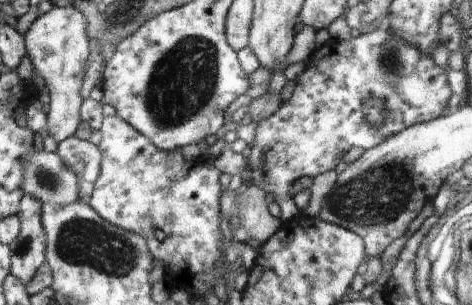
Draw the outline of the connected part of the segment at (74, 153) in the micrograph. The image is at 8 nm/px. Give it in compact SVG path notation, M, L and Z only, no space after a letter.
M69 137L57 147L64 167L71 169L79 181L80 201L90 198L101 170L100 150L91 141Z

